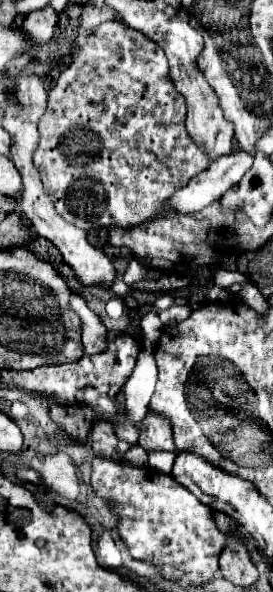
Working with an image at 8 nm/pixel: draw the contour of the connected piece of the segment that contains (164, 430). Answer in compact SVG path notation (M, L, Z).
M148 412L140 424L140 438L138 444L144 450L174 451L174 439L170 430L170 420L160 414Z

